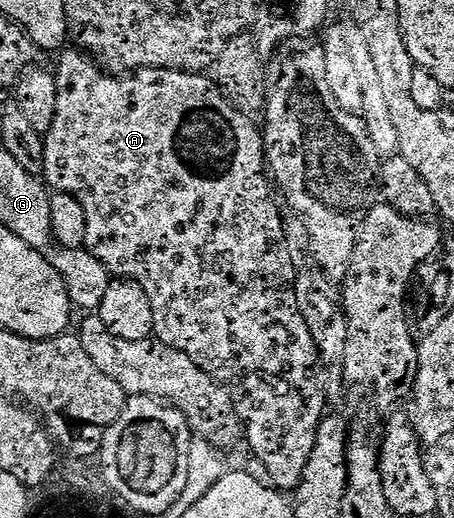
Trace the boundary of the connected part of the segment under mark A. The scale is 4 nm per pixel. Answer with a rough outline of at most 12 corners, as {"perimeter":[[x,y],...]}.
{"perimeter":[[54,68],[43,182],[295,492],[326,414],[259,126]]}

